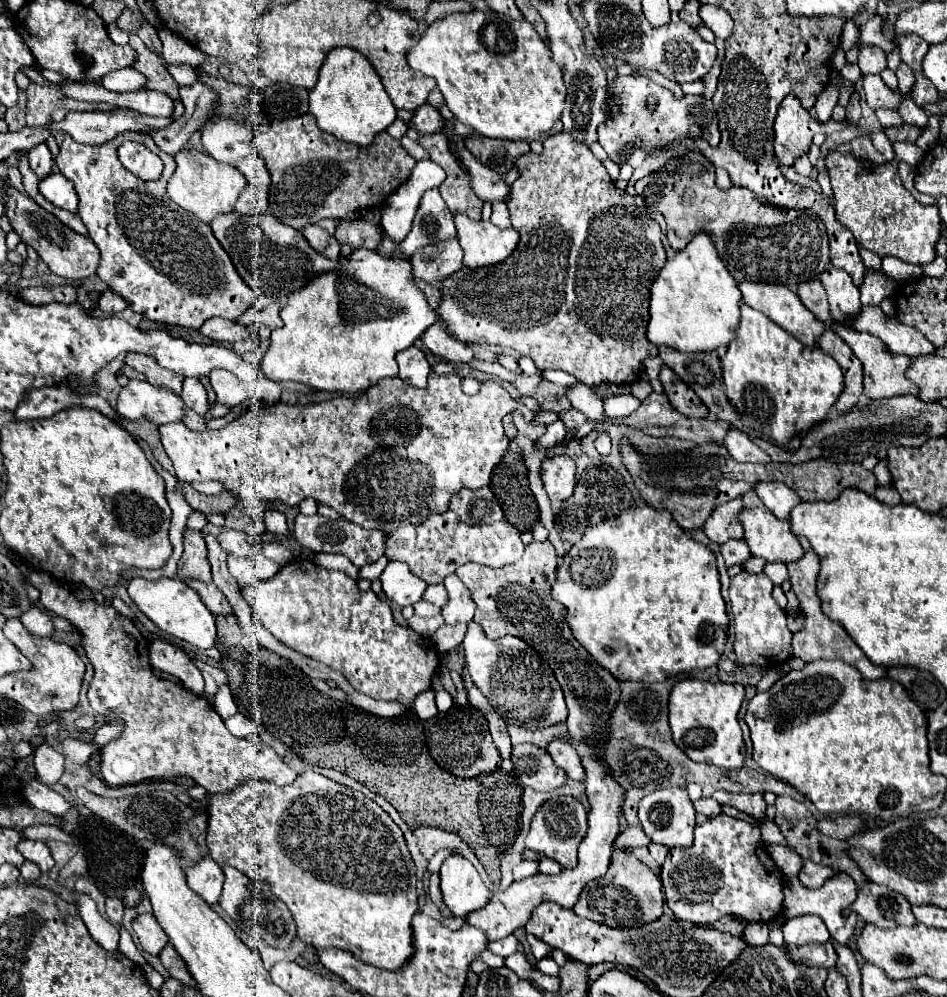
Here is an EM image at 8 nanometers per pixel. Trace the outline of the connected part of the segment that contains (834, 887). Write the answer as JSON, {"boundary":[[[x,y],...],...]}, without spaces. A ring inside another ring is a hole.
{"boundary":[[[844,872],[836,874],[836,878],[832,876],[824,886],[820,886],[820,888],[815,890],[803,887],[796,876],[786,876],[784,878],[784,916],[786,918],[794,918],[794,916],[800,916],[800,914],[820,916],[824,924],[826,924],[828,932],[832,936],[836,934],[834,936],[836,942],[848,944],[848,940],[854,936],[854,928],[856,928],[856,912],[852,908],[852,904],[856,900],[856,894],[858,894],[856,882],[848,874],[844,874]]]}

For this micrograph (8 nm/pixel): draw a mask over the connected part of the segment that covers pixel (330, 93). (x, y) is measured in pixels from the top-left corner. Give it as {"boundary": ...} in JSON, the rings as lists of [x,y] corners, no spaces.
{"boundary":[[[334,48],[326,56],[320,78],[310,90],[310,112],[324,132],[358,146],[368,146],[378,132],[396,120],[396,108],[384,90],[382,78],[374,74],[370,60],[354,48]]]}

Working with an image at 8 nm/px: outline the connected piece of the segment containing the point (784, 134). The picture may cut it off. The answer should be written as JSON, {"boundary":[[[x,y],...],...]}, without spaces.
{"boundary":[[[788,94],[782,100],[774,122],[774,150],[778,162],[786,166],[794,164],[802,154],[808,152],[814,134],[825,132],[828,136],[842,130],[846,125],[846,120],[835,122],[831,119],[826,123],[818,122],[810,116],[806,108],[802,108],[796,96]]]}

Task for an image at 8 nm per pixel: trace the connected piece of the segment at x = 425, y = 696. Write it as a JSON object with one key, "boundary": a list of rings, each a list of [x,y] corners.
{"boundary":[[[426,690],[426,692],[420,692],[414,700],[414,710],[418,714],[418,718],[432,718],[438,710],[436,710],[436,704],[434,704],[434,690]]]}

